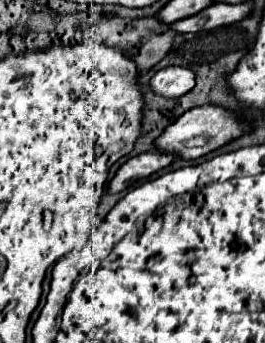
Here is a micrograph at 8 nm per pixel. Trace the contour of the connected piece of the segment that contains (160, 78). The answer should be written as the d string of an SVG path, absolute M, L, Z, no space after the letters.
M168 66L154 74L150 86L156 94L166 98L180 98L190 92L196 84L196 74L184 66Z

